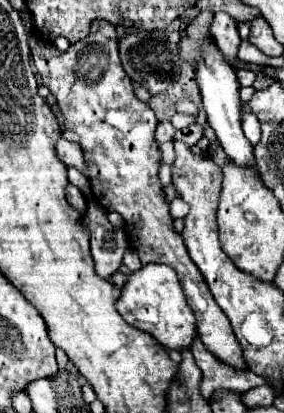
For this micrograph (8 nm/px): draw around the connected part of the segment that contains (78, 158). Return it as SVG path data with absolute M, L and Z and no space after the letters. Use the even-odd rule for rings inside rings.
M60 139L56 143L56 155L62 163L66 163L66 167L74 167L78 169L84 177L88 177L88 167L84 165L82 159L82 149L75 142L70 142L66 139Z

